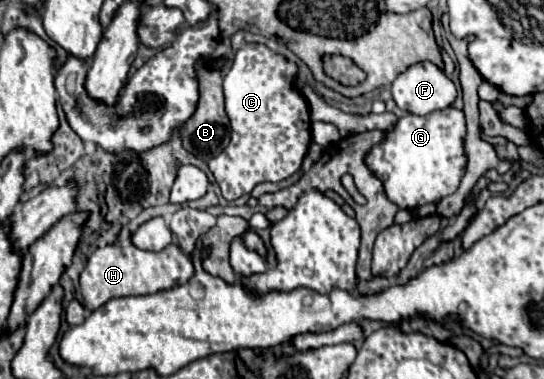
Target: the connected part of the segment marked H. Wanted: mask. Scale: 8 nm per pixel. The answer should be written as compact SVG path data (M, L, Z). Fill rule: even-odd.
M173 243L167 245L163 251L143 251L135 245L107 245L99 247L87 261L83 273L80 275L80 287L83 305L89 311L99 309L109 299L127 297L127 295L151 295L157 291L173 289L179 283L185 283L193 277L193 263L191 259Z

